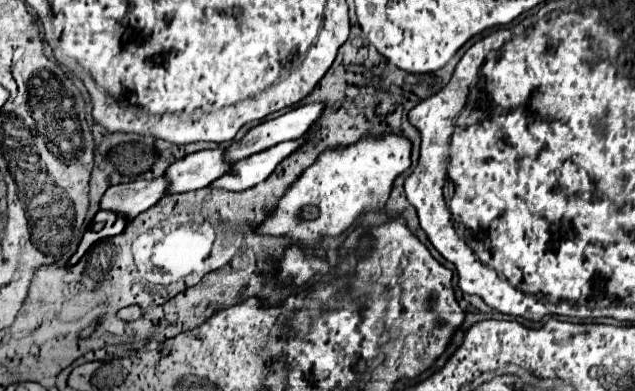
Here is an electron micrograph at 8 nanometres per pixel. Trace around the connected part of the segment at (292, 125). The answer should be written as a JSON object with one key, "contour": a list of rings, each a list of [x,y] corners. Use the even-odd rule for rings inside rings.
{"contour":[[[311,103],[311,105],[297,107],[277,119],[263,121],[263,123],[251,127],[243,135],[241,141],[233,141],[225,149],[225,161],[235,163],[239,159],[251,157],[253,153],[265,151],[277,143],[283,143],[289,139],[299,139],[313,125],[313,121],[319,119],[321,111],[323,111],[321,103]]]}

